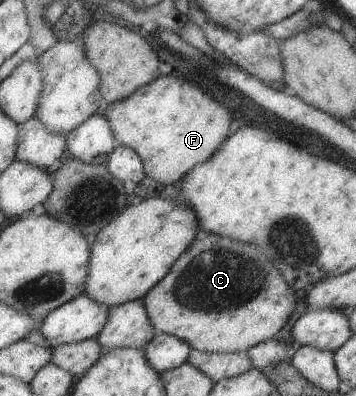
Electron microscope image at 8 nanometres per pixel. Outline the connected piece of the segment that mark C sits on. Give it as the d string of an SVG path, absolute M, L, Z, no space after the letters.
M199 229L169 273L144 295L143 301L156 334L178 337L193 350L222 354L246 352L262 341L275 339L295 309L295 291L255 245Z

